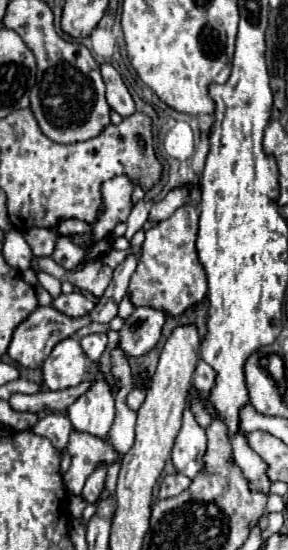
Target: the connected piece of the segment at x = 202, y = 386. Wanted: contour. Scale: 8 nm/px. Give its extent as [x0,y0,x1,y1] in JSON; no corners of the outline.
[194,360,214,396]

